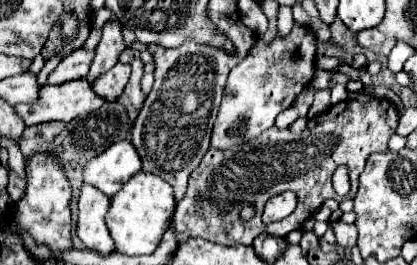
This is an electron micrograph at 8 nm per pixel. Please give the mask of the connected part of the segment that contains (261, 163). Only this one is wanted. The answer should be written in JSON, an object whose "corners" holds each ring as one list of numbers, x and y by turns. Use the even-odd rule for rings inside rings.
{"corners":[[347,98,331,106,323,114,309,118,301,134,271,126,261,136,245,144,231,146,227,150,209,148,201,164,191,172,185,198,175,206,177,240,203,238,223,246,235,246,251,244,259,234,285,238,289,232,299,230,303,222,311,218,327,198,343,202,357,194,359,176,365,168,367,158,375,152,387,150,387,142,397,130,397,120,397,110,387,100,373,98,369,106,363,108,353,98],[337,166,349,168,351,190,347,196,339,196,333,190,331,178],[285,190,293,190,297,194,297,210,279,222,261,226,261,212,265,202],[197,196,201,198,199,206,193,204],[245,204,253,204,257,208,257,214,251,220,241,220,239,216]]}

